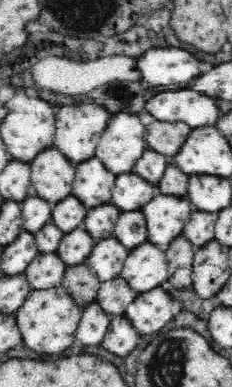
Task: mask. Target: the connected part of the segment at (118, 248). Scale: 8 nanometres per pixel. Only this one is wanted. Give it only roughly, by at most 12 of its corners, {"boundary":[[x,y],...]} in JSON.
{"boundary":[[114,236],[85,261],[101,282],[118,277],[130,249]]}

